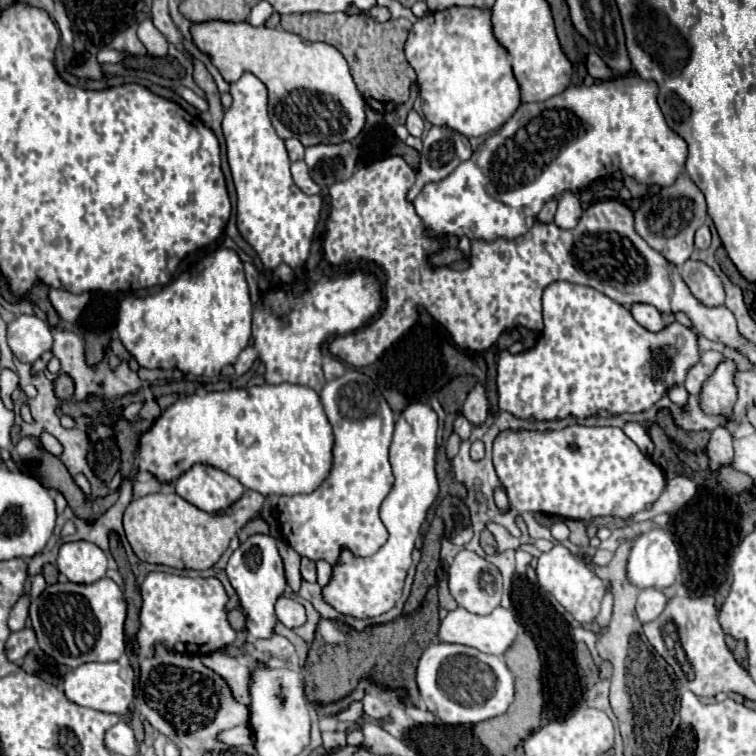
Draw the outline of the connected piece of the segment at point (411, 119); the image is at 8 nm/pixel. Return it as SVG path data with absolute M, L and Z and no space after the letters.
M414 110L408 114L406 128L408 128L408 132L410 132L412 136L416 136L416 138L420 138L420 136L422 136L422 132L424 132L424 122L422 122L422 118L420 118Z

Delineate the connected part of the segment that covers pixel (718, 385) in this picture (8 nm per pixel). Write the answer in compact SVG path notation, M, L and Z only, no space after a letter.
M724 358L716 370L704 380L702 390L698 394L698 404L702 412L710 416L728 416L734 410L734 402L738 396L738 388L734 382L738 368L736 362Z

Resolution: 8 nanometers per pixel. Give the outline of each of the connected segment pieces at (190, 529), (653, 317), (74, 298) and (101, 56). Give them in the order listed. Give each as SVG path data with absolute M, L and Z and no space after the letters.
M244 490L244 494L228 508L208 514L176 492L156 492L132 500L124 512L124 532L136 552L136 556L150 564L164 564L170 568L194 568L208 570L226 552L234 534L250 520L264 504L264 496L254 490Z
M636 304L636 306L630 306L630 312L634 316L634 320L644 326L646 330L650 332L660 332L664 328L662 324L662 316L660 312L654 308L654 306L648 306L648 304Z
M50 290L50 302L56 308L56 312L60 314L60 318L64 322L76 322L84 310L84 306L88 304L90 296L86 294L72 294L68 290Z
M106 46L106 48L101 48L97 54L97 60L100 64L106 63L119 63L123 61L123 55Z

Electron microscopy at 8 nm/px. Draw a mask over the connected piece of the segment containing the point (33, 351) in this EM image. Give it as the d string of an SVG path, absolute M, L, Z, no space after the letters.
M22 314L8 324L6 332L8 346L12 354L26 364L32 364L40 358L40 354L52 348L52 332L50 326L38 318L36 314Z

